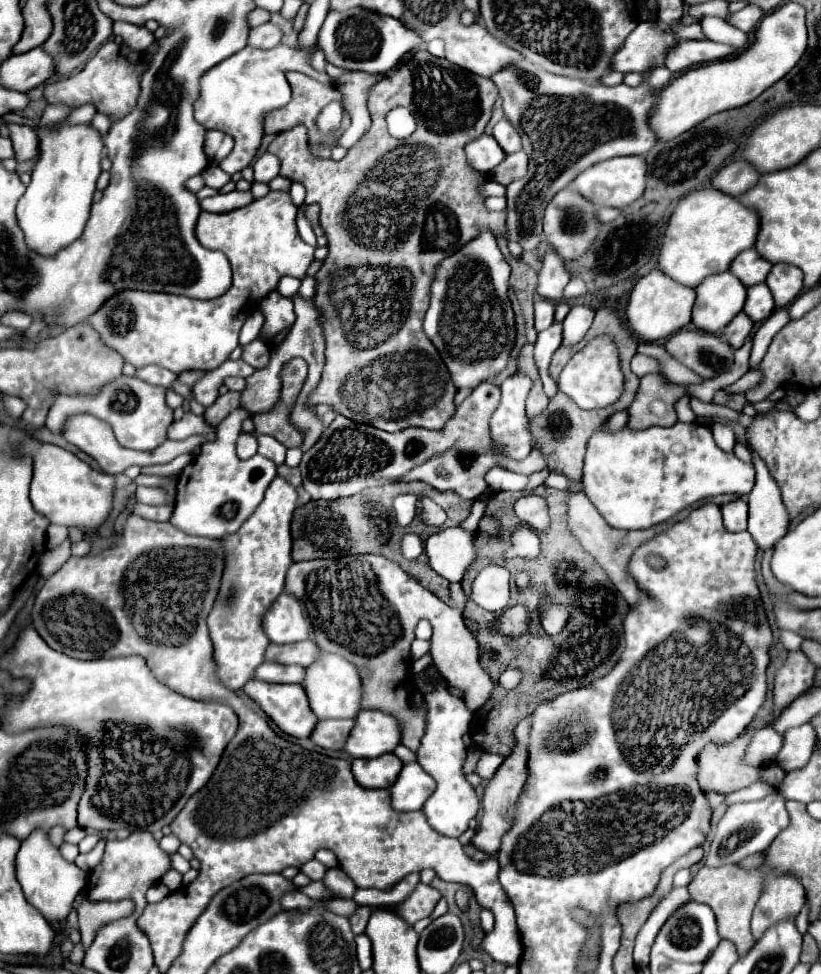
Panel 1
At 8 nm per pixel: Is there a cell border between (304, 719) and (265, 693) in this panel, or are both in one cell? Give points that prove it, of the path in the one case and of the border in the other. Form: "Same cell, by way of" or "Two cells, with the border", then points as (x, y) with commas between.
Same cell, by way of (298, 727), (265, 702)

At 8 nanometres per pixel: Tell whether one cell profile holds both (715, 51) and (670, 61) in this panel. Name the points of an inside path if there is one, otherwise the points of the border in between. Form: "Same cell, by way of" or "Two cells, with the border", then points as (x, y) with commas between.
Same cell, by way of (692, 50)

